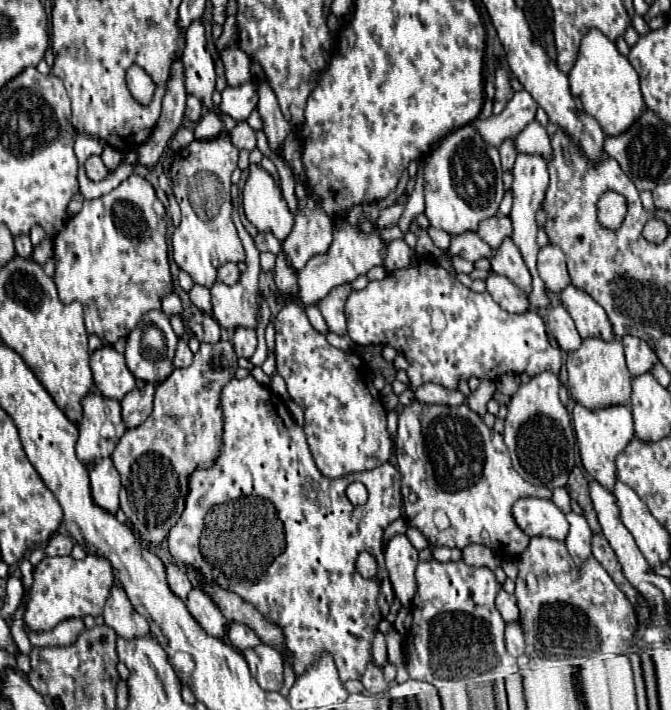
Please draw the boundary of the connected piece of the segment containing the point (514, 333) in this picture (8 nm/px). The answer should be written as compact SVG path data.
M432 259L414 263L408 269L394 271L382 281L370 281L362 291L352 291L346 301L346 321L348 335L354 343L362 347L378 343L392 345L408 357L408 377L412 389L424 383L438 383L446 389L456 389L460 377L496 381L506 373L526 373L532 377L544 369L558 373L562 367L562 351L558 351L558 347L552 347L544 327L544 319L536 311L526 311L520 315L508 313L490 297L488 291L476 293L468 289Z

